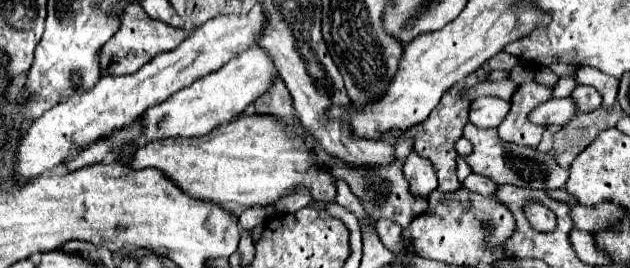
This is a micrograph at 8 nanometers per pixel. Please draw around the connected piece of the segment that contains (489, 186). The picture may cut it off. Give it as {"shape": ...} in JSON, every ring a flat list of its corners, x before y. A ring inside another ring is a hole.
{"shape":[[470,174,464,180,464,188,468,188,470,192,476,192,476,194,482,194,482,196,490,196,496,190,496,186,494,186,492,180,488,180,484,176,478,176,478,174]]}

